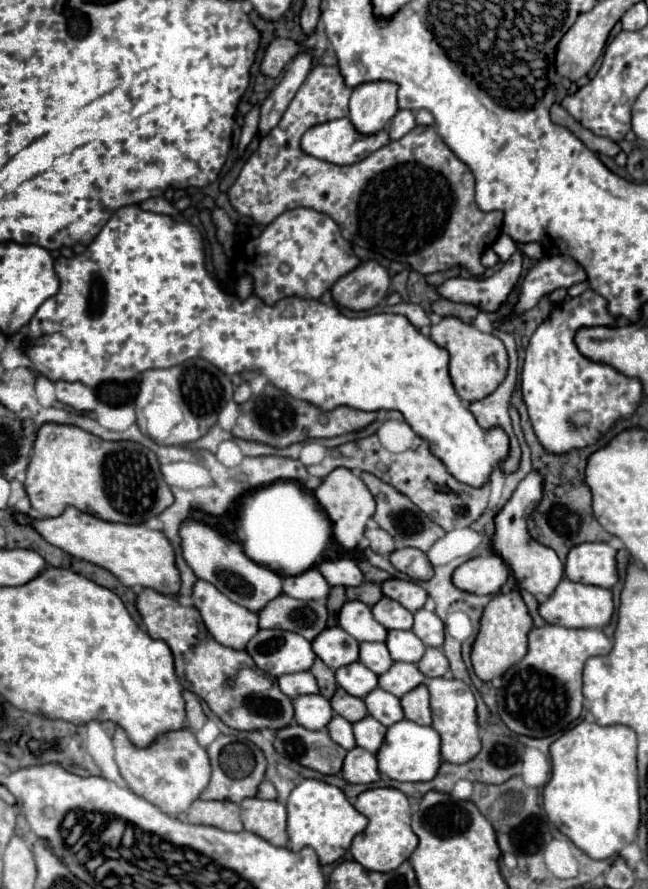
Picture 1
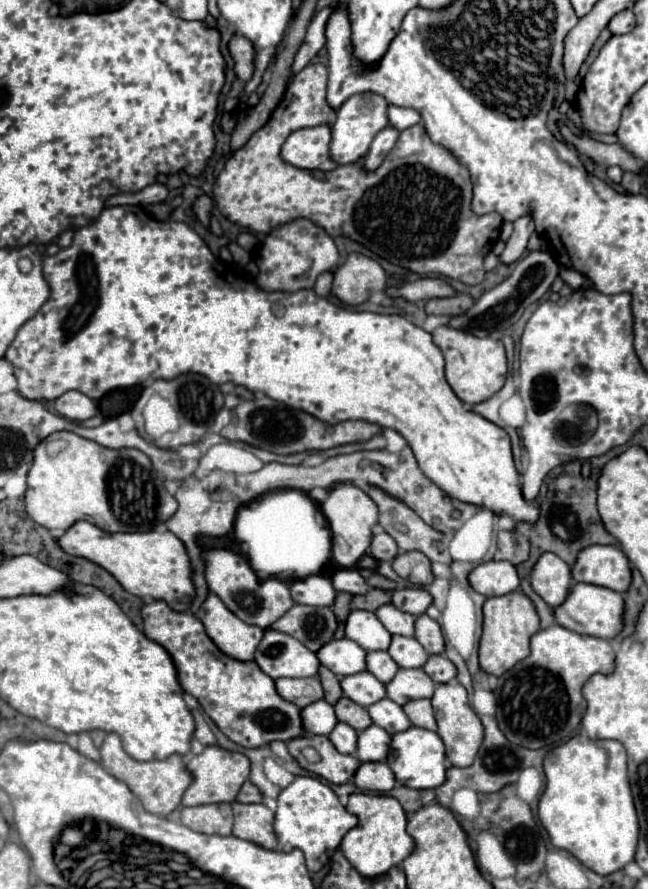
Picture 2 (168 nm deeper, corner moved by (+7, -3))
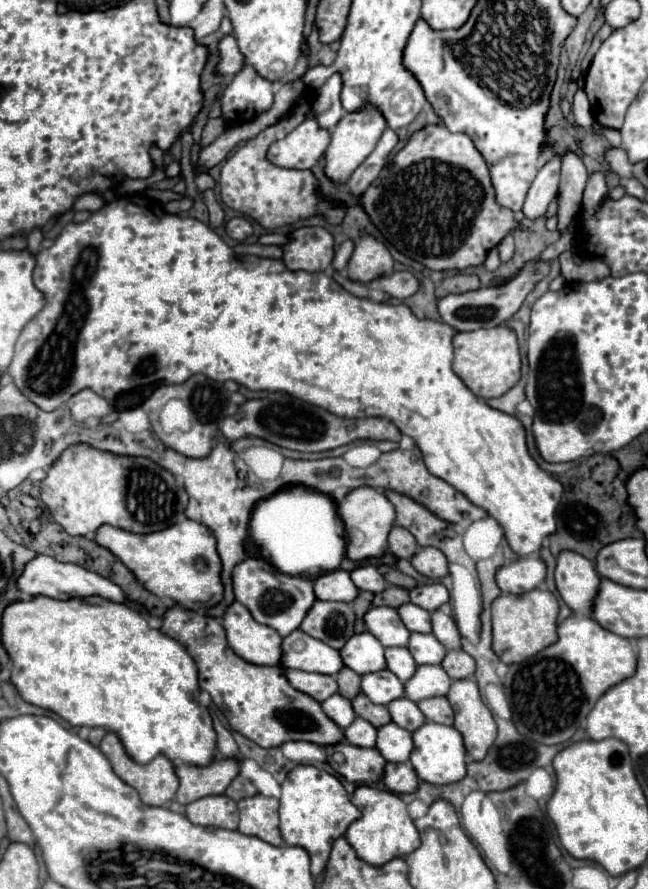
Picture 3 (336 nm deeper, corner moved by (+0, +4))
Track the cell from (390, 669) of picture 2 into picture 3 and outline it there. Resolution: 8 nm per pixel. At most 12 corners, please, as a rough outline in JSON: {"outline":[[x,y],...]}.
{"outline":[[406,647],[386,649],[386,667],[404,683],[416,671]]}

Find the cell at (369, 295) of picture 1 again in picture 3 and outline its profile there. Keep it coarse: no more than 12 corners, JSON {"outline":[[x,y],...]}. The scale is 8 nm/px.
{"outline":[[370,235],[356,241],[348,279],[392,275],[394,259]]}

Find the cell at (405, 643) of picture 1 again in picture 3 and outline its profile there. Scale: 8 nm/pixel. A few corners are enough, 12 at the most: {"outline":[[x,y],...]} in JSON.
{"outline":[[412,633],[416,665],[440,663],[444,645],[432,633]]}

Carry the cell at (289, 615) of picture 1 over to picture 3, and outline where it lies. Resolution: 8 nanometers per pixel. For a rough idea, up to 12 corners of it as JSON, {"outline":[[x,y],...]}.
{"outline":[[314,601],[300,629],[340,649],[354,635],[350,603]]}

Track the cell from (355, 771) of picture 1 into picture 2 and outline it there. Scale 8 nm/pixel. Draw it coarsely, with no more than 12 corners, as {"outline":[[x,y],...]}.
{"outline":[[363,762],[353,782],[371,792],[397,784],[385,762]]}

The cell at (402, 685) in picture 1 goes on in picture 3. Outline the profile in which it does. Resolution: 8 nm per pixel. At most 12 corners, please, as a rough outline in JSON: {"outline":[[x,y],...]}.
{"outline":[[418,665],[404,697],[446,695],[452,679],[440,665]]}

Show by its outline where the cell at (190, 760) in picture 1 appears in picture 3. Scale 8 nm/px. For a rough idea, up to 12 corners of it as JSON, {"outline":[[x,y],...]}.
{"outline":[[108,733],[100,751],[146,805],[166,805],[180,779],[158,755],[140,765],[120,737]]}

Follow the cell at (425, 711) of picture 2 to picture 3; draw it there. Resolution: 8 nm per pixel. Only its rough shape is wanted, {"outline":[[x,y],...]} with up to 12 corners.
{"outline":[[446,697],[418,703],[428,721],[452,725],[454,711]]}

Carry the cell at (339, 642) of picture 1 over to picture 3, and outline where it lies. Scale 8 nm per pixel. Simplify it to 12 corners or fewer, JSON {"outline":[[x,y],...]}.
{"outline":[[368,631],[340,649],[358,675],[386,667],[384,647]]}

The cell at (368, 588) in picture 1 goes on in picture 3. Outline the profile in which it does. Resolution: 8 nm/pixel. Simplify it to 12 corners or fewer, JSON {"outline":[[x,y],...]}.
{"outline":[[386,587],[374,595],[372,605],[400,607],[408,603],[408,591]]}

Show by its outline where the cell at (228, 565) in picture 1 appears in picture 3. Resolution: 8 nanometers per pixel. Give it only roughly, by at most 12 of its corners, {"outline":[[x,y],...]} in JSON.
{"outline":[[264,559],[234,567],[236,601],[282,637],[316,601],[310,579]]}

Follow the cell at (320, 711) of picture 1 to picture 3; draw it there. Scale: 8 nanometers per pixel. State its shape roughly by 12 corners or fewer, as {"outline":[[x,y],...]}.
{"outline":[[334,693],[322,709],[340,729],[354,721],[350,699]]}

